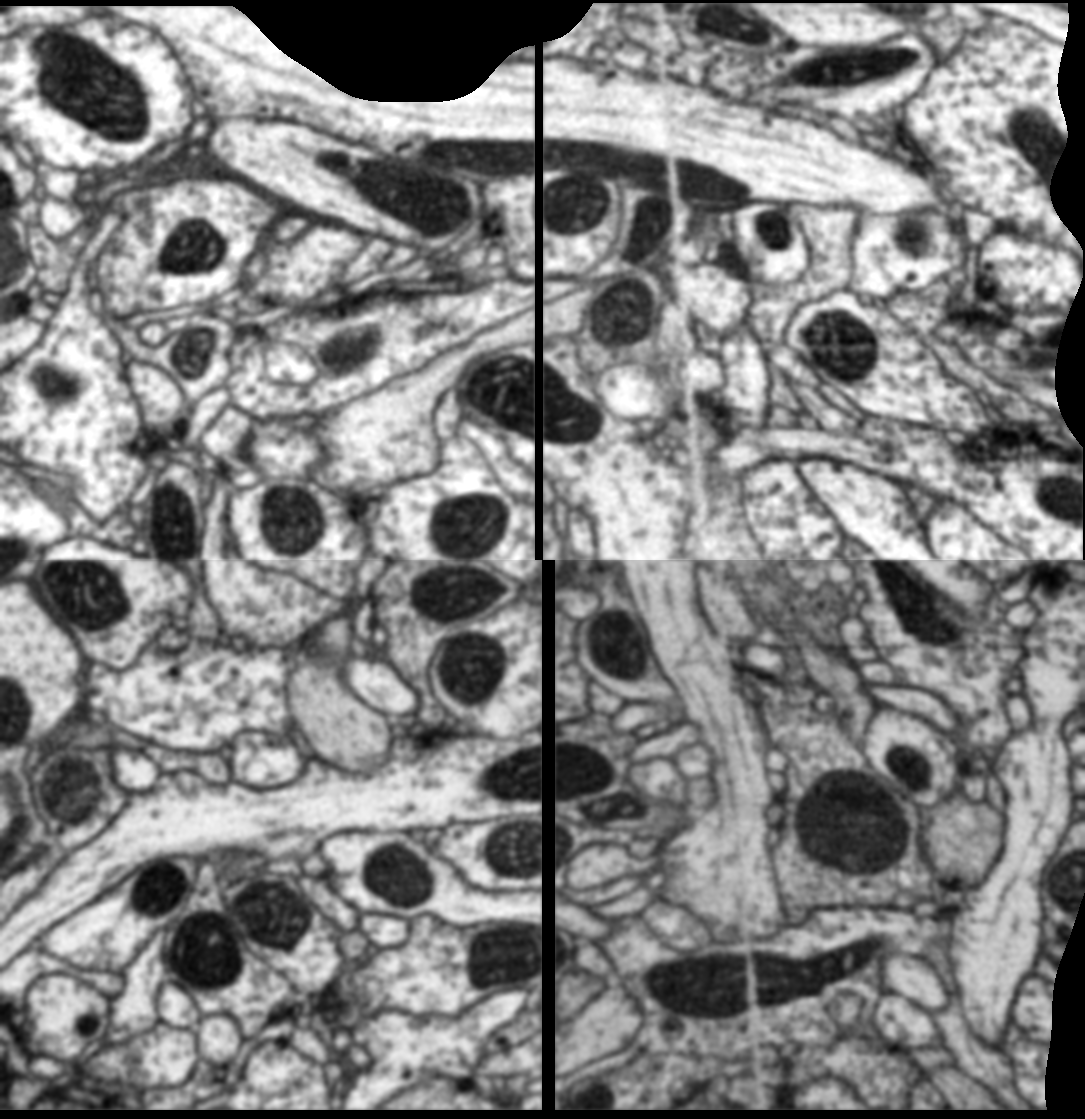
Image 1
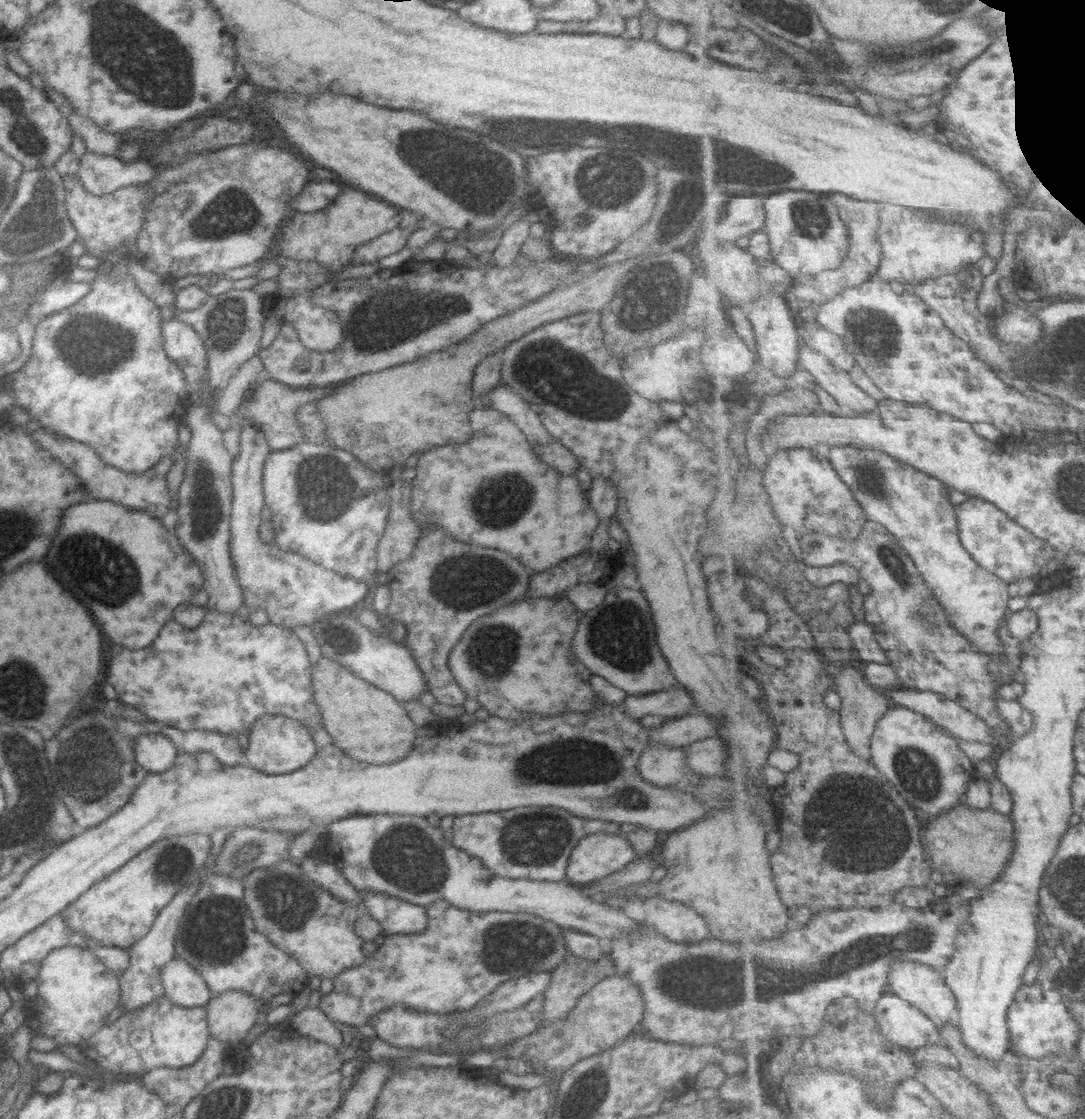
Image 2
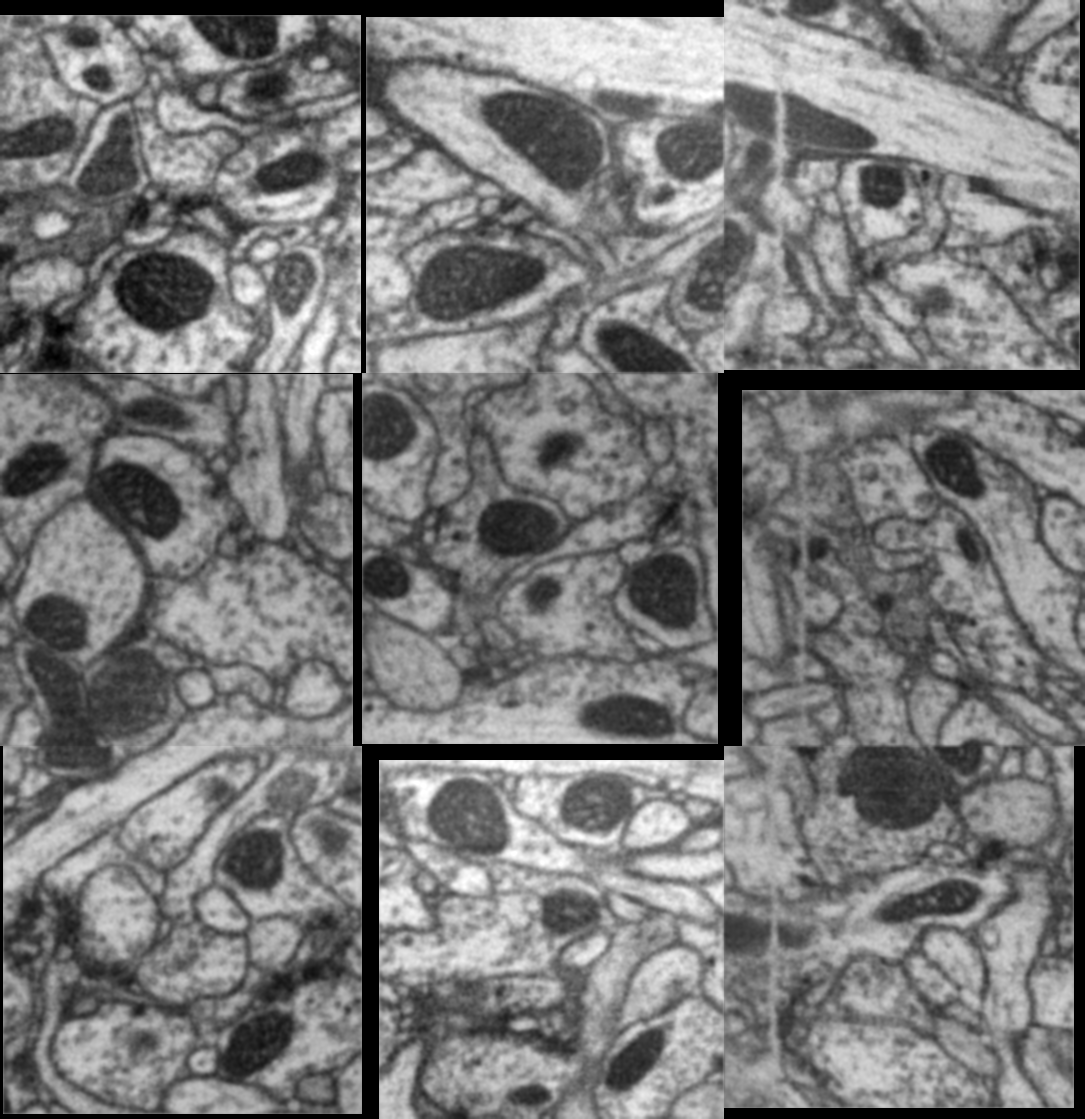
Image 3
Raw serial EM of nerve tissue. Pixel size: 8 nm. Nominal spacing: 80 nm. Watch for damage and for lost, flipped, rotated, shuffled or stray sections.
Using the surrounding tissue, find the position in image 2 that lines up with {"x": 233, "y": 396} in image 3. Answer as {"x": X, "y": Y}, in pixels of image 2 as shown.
{"x": 180, "y": 460}

